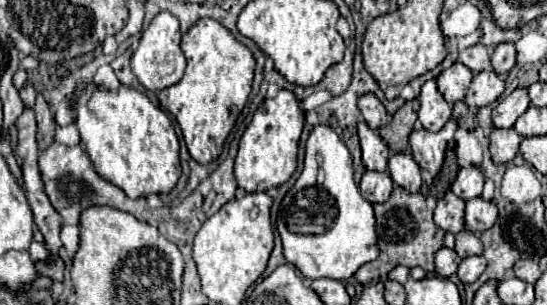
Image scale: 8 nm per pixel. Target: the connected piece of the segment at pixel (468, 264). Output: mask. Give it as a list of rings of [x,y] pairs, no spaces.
[[[482,255],[478,257],[464,257],[462,263],[458,265],[456,275],[460,277],[462,283],[474,283],[486,269],[486,259]]]

